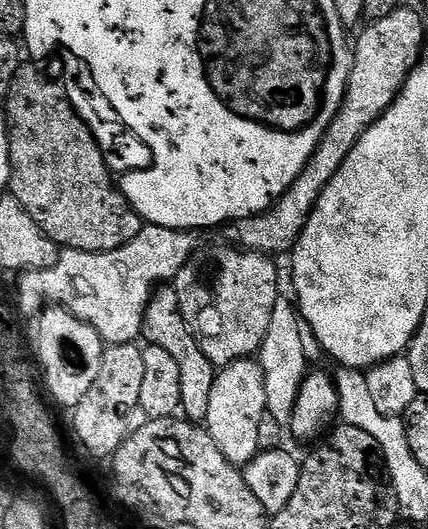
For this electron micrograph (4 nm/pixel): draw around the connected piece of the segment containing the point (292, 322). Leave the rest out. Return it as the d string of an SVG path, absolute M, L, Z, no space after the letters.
M279 298L272 310L272 322L268 322L268 334L260 349L260 363L264 376L266 411L283 426L289 425L298 390L308 375L306 344L302 341L302 332L304 336L304 328L300 323L300 316L295 305L291 301L289 304L286 298Z

